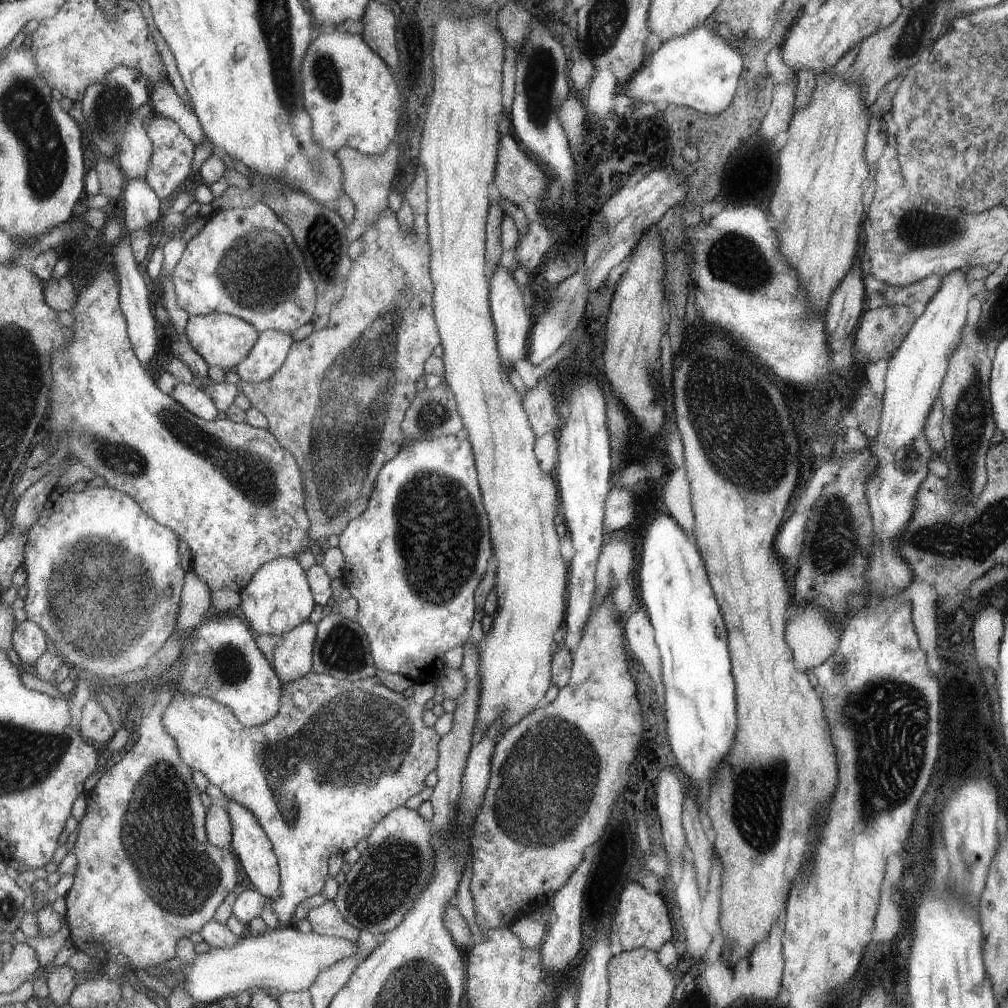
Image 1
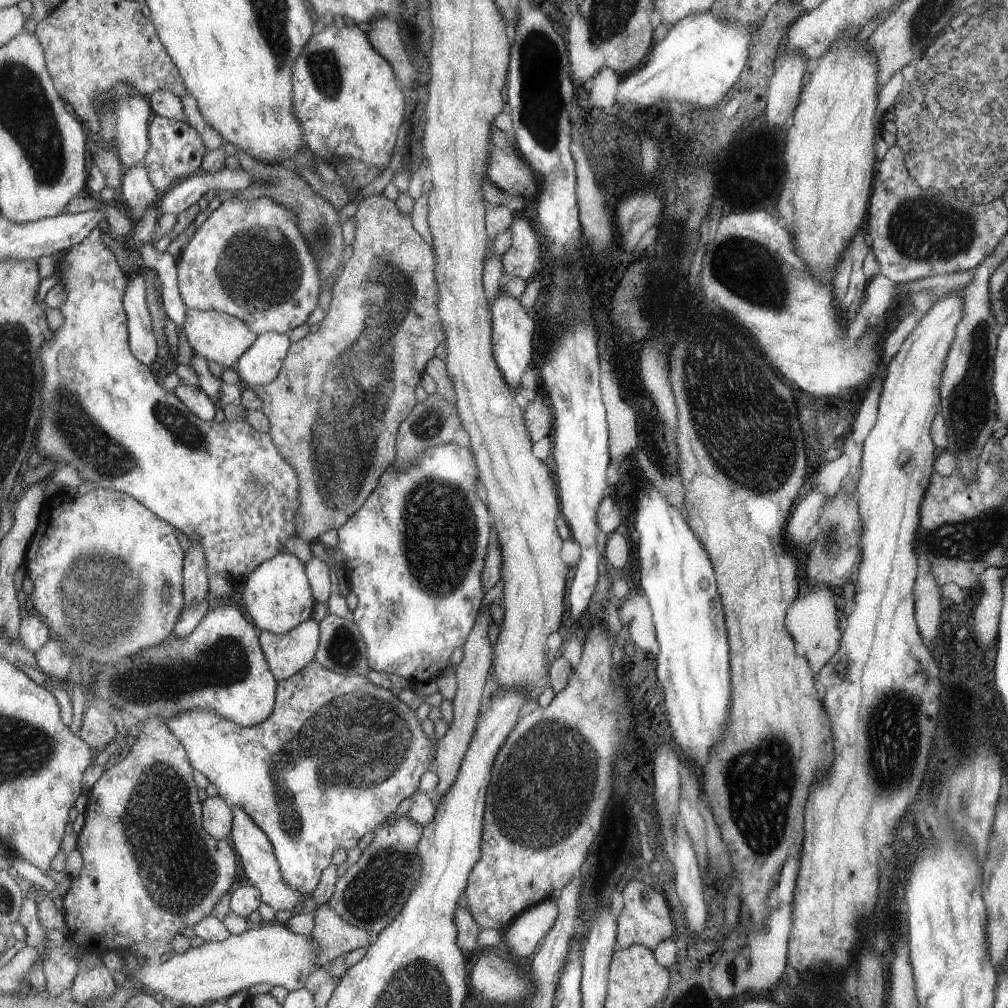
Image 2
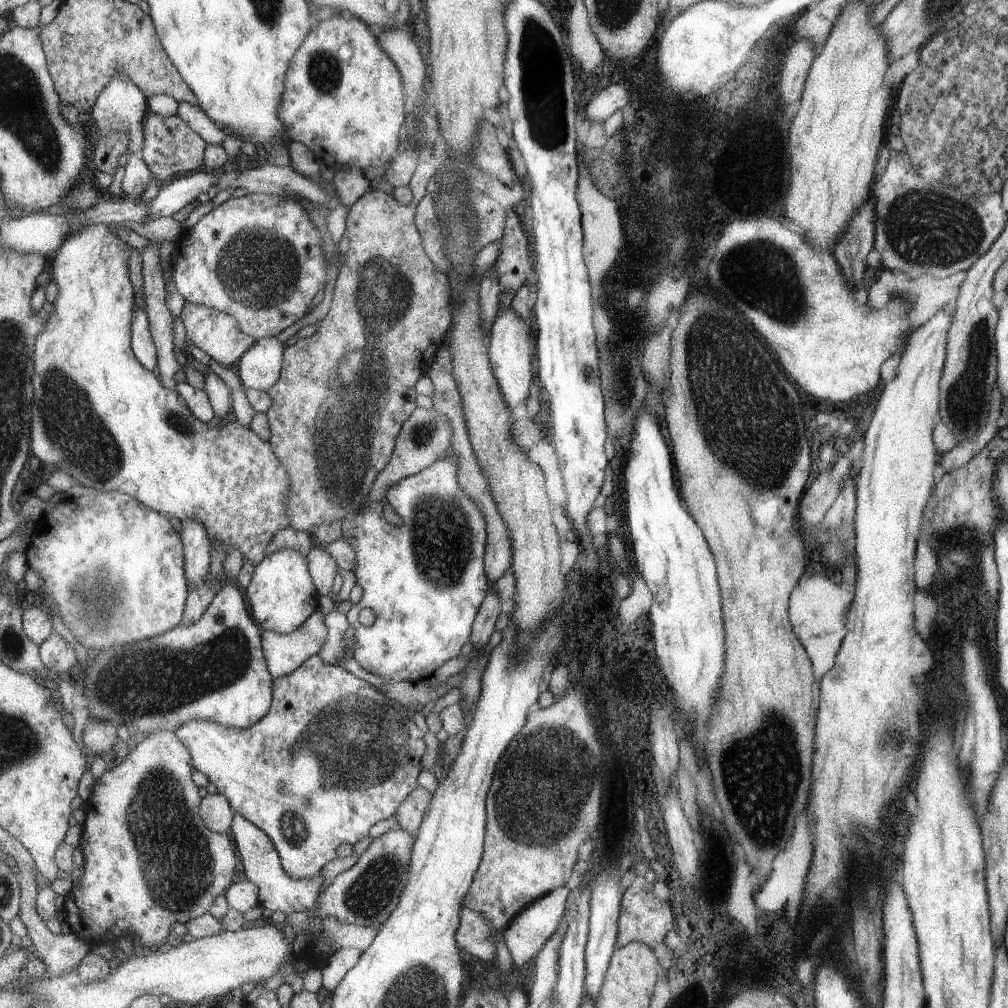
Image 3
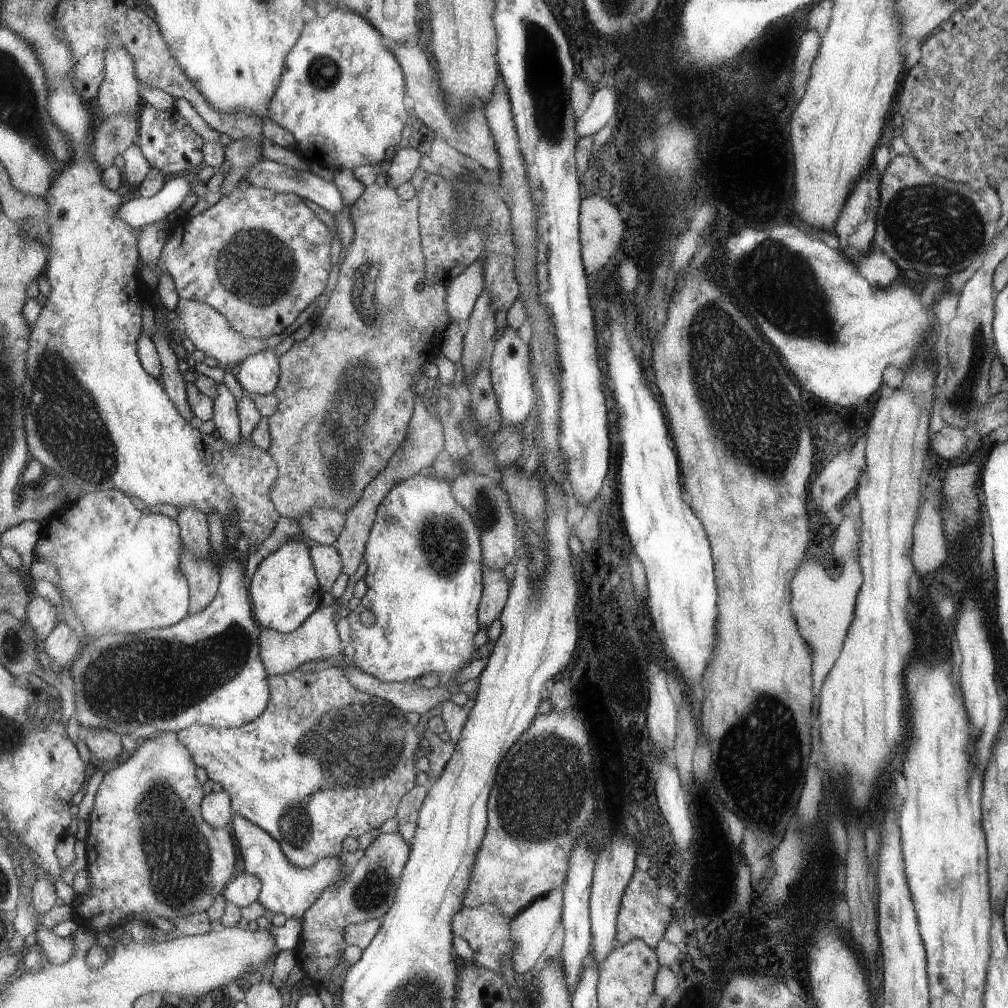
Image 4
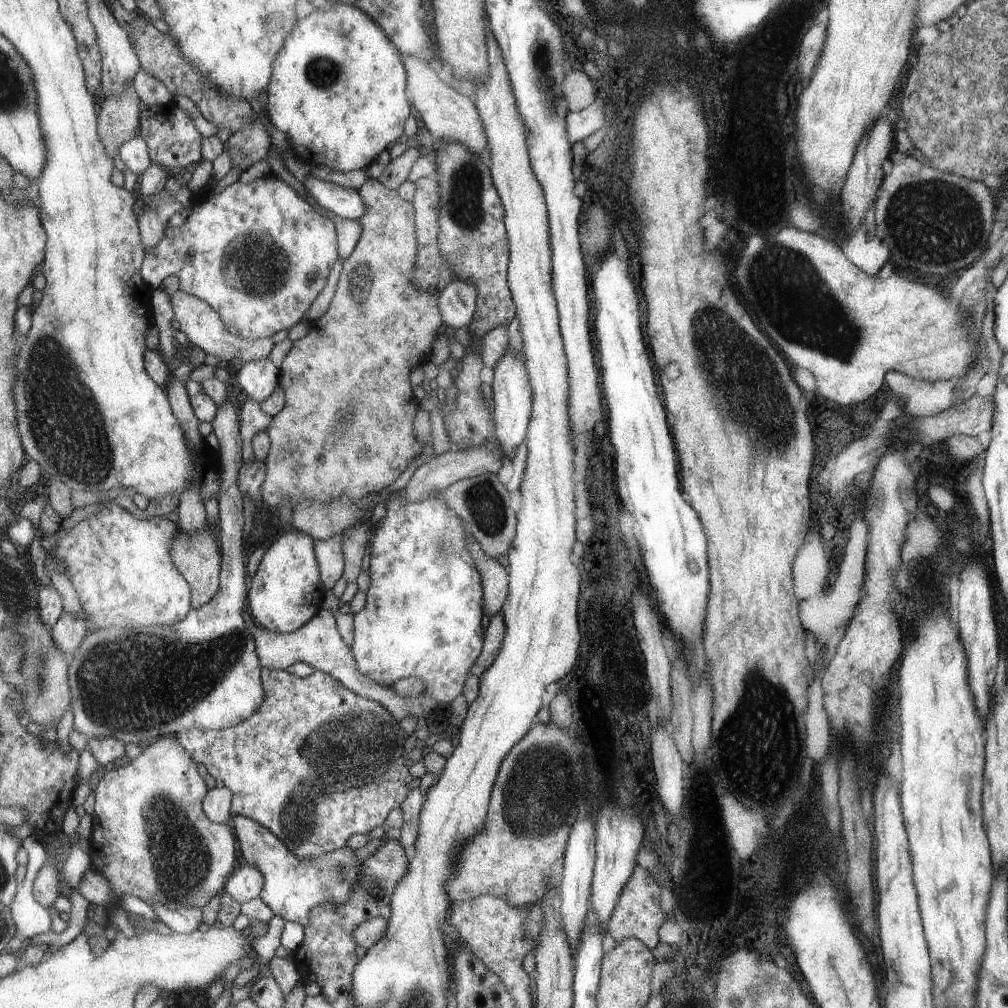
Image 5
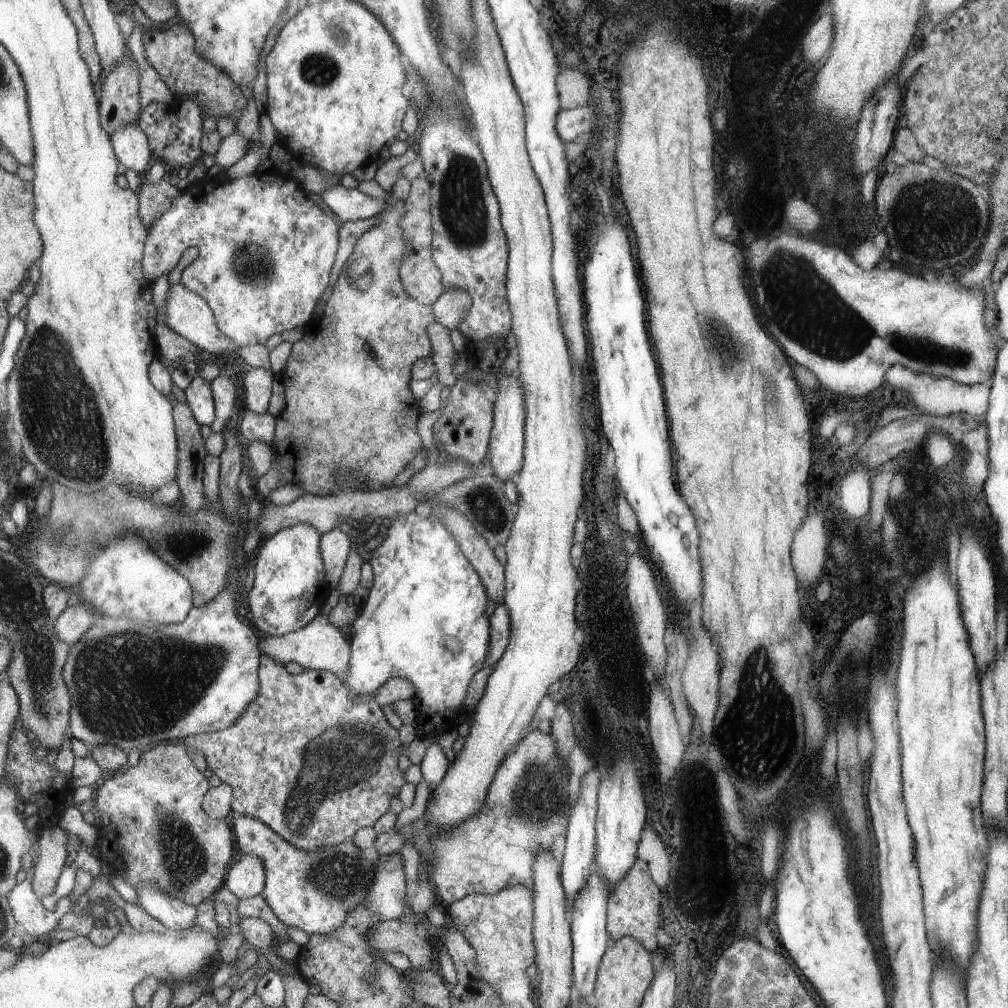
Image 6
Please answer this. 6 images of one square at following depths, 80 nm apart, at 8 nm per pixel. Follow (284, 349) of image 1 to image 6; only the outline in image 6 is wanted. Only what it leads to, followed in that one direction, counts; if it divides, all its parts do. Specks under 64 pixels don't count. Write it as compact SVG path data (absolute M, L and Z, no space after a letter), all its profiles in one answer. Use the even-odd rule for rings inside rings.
M252 368L244 376L245 409L266 413L273 396L273 380L277 379L267 368Z

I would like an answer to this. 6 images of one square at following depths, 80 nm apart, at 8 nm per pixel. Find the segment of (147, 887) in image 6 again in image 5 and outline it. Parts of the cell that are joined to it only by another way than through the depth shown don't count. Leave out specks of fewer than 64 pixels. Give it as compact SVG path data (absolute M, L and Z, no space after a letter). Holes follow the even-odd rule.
M151 904L150 906L159 921L163 922L172 932L190 934L196 932L197 928L204 924L204 911L201 907L171 910L171 906L165 906L165 904Z

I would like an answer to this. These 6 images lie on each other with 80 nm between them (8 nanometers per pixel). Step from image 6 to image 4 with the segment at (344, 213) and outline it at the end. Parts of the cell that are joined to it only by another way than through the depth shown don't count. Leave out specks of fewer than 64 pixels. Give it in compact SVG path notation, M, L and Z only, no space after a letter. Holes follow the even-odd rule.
M267 160L259 161L244 178L249 186L295 192L333 214L339 214L345 208L345 200L334 182L322 180L309 171L297 172L285 164Z

